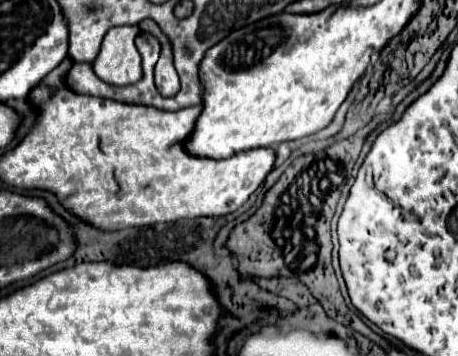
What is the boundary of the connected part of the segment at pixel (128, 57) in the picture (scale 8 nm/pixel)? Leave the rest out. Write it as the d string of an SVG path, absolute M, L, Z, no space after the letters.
M137 25L113 27L107 31L101 43L101 53L93 63L93 69L105 83L133 85L143 77L141 55L135 47Z

